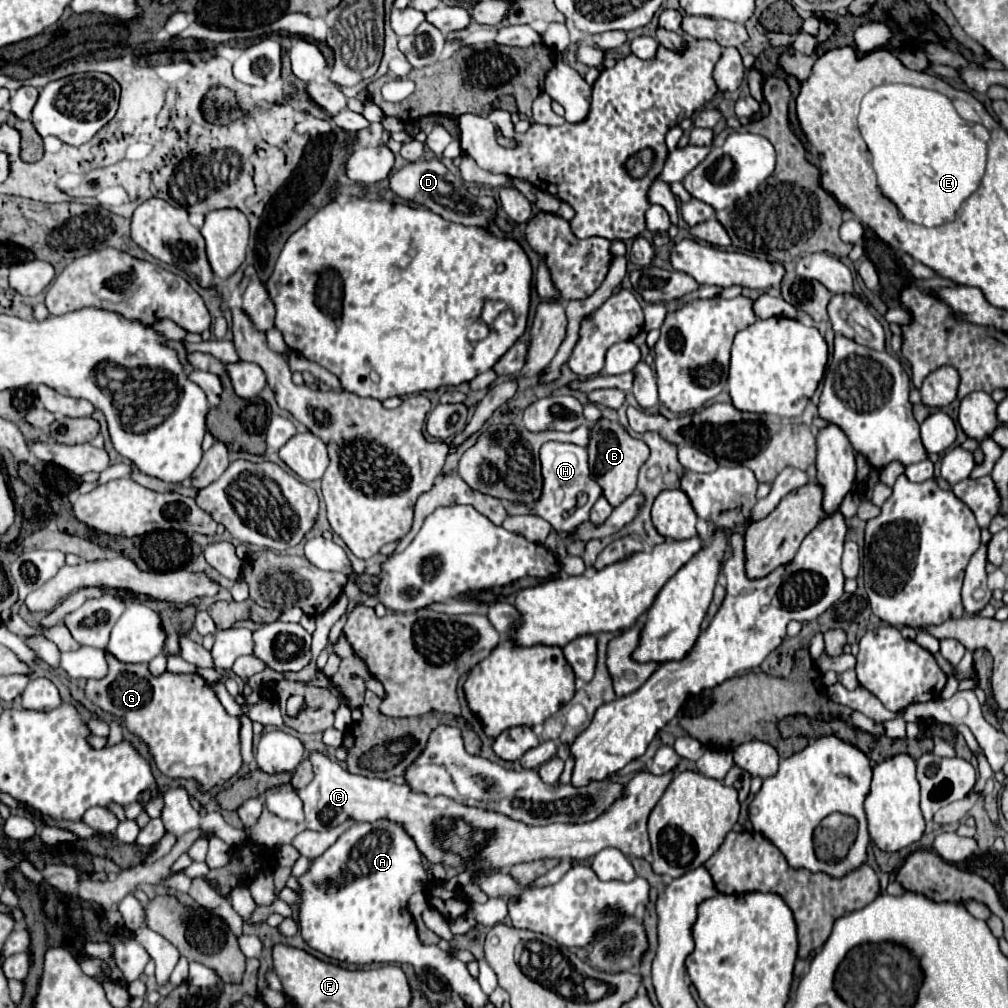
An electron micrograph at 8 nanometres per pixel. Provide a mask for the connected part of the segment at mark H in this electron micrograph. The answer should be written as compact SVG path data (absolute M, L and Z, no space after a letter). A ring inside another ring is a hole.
M546 442L540 450L542 458L542 476L544 476L544 490L538 502L530 504L534 508L534 514L544 518L554 530L558 532L570 532L576 530L576 526L584 520L588 520L588 512L596 498L602 494L602 488L590 478L588 470L588 452L582 446L576 444L564 444L564 442ZM584 492L588 496L588 502L584 506L576 506L576 494ZM568 510L572 514L564 516Z

